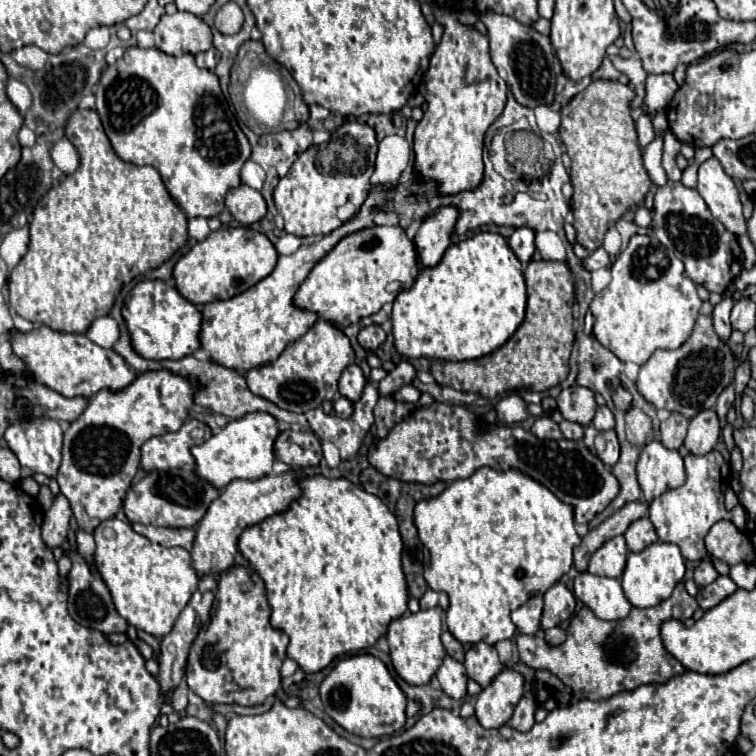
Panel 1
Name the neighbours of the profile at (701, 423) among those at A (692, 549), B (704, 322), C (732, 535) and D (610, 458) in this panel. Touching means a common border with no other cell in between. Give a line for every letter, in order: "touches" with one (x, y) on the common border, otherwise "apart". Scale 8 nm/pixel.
A: touches (701, 454)
B: touches (701, 411)
C: apart
D: apart

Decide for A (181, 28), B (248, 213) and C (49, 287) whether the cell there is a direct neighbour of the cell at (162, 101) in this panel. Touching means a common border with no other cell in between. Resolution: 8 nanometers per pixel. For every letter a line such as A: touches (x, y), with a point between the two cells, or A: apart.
A: touches (170, 54)
B: touches (226, 194)
C: touches (139, 165)

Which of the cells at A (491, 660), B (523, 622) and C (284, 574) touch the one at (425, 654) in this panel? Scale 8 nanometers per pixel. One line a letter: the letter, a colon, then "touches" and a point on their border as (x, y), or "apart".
A: apart
B: apart
C: touches (392, 620)

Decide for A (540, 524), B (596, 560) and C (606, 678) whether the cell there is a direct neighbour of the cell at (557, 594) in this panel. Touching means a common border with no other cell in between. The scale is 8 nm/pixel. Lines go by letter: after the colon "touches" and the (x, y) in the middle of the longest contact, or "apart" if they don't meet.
A: touches (550, 587)
B: apart
C: touches (573, 615)

